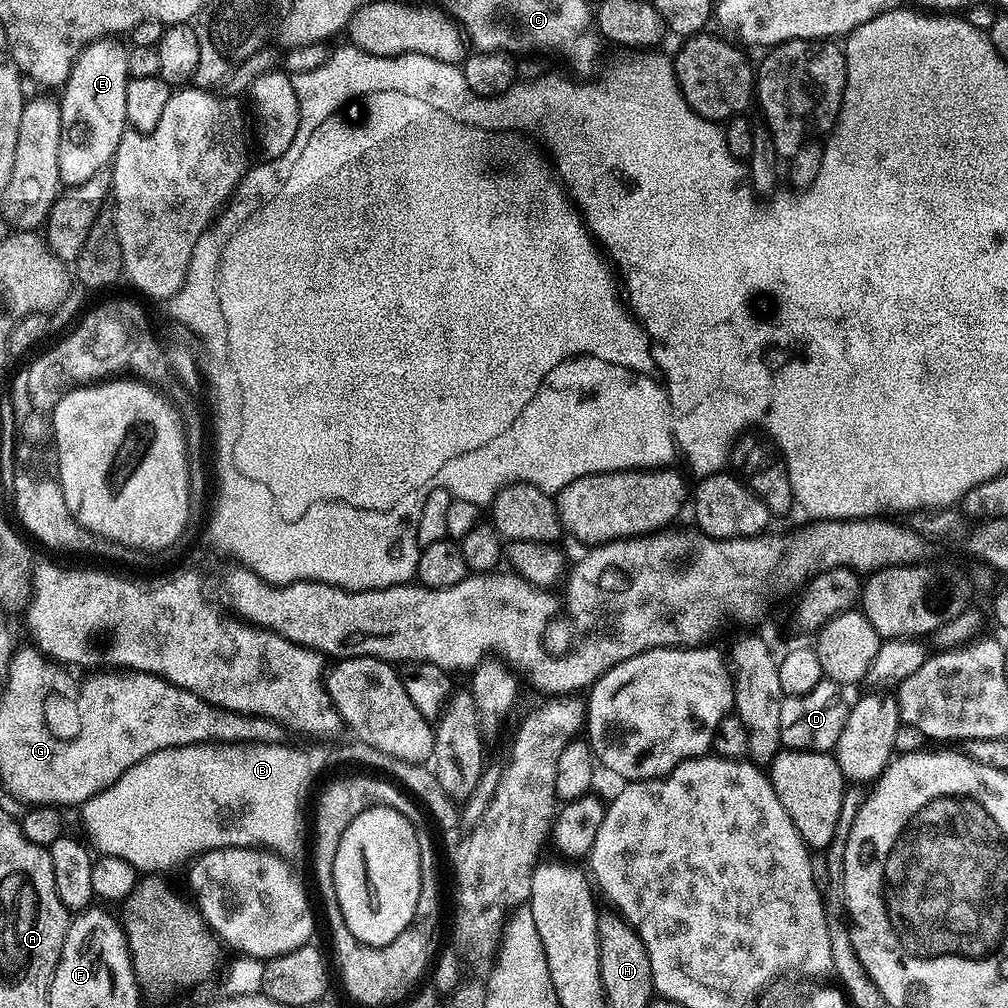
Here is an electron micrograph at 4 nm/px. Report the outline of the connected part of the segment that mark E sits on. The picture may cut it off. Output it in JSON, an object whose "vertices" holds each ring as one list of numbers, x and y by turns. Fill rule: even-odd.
{"vertices":[[105,38,87,44,76,59,70,78,62,85,64,96,59,97,62,110,62,138,58,142,58,170,61,185,81,184,86,182,86,178,98,174,98,170,109,167,116,156,118,142,128,128,126,118,126,86,130,79,128,48,120,45,118,41,116,38]]}

